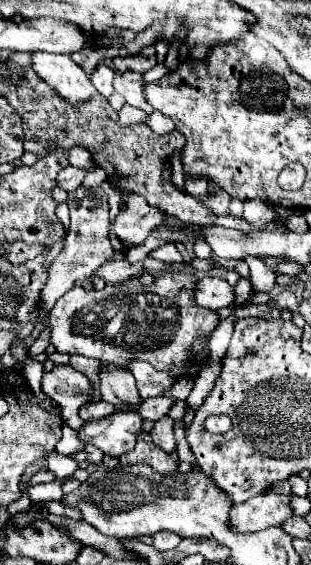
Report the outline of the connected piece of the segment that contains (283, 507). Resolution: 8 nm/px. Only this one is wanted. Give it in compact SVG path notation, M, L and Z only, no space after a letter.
M264 491L264 495L254 495L252 499L234 505L230 509L228 527L232 531L262 531L268 527L280 527L288 517L292 517L290 495L276 495Z

